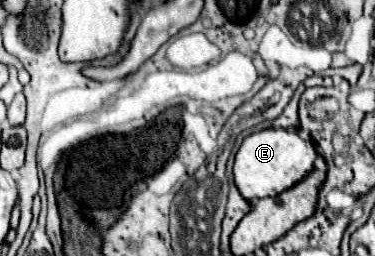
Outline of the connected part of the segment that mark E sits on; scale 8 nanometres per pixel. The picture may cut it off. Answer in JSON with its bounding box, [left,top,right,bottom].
[233,129,317,201]

